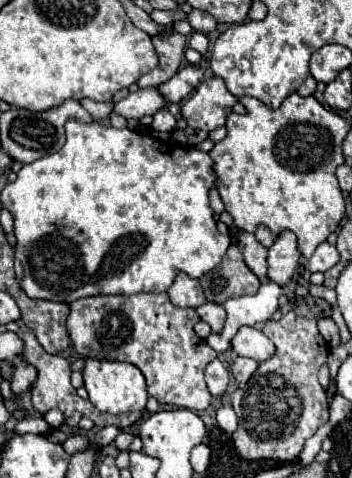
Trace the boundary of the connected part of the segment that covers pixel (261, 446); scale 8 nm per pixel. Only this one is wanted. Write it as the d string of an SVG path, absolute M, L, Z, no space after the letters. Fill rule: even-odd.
M293 311L285 313L279 321L267 321L263 333L275 343L277 351L259 365L247 385L231 395L231 405L239 417L239 427L232 440L237 453L245 460L297 461L303 443L329 419L325 389L317 381L319 367L327 363L329 345L313 319L299 317ZM257 421L271 423L261 423L263 427L257 431Z

